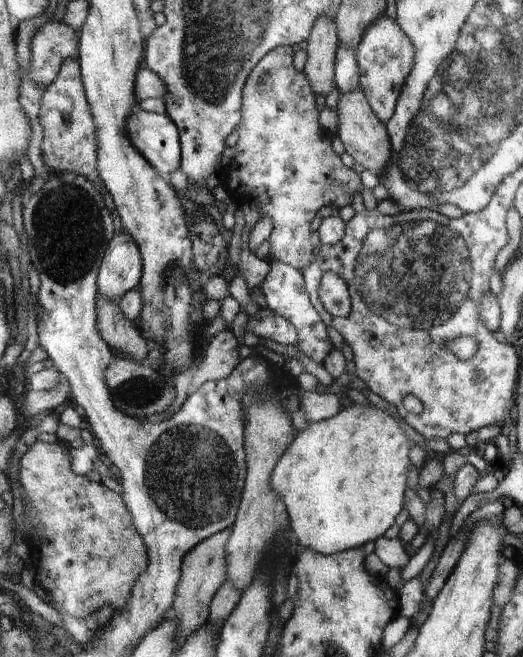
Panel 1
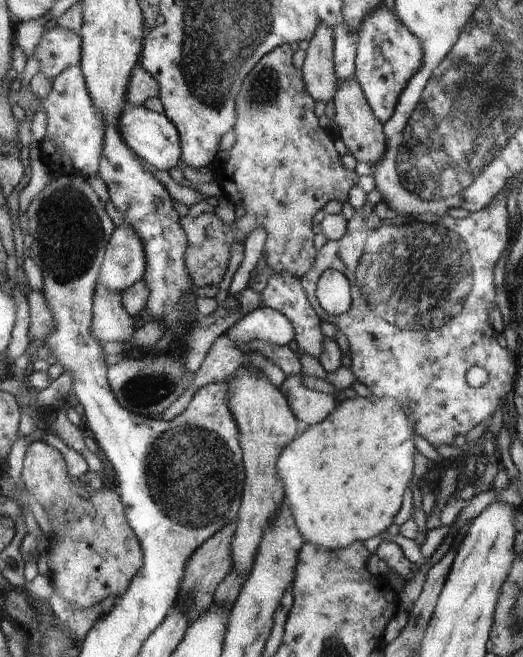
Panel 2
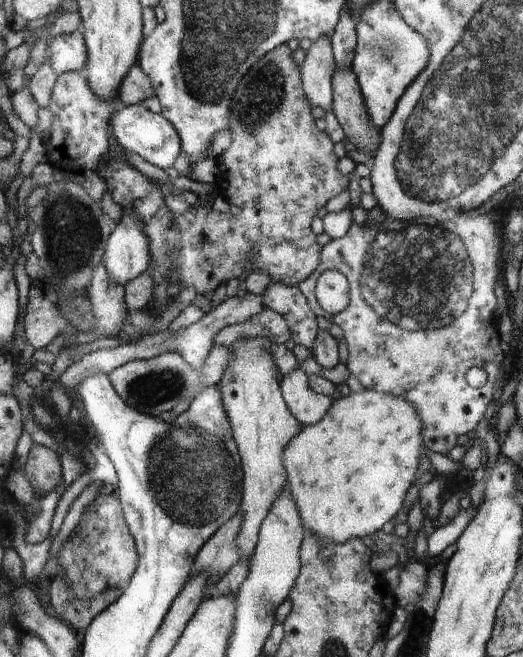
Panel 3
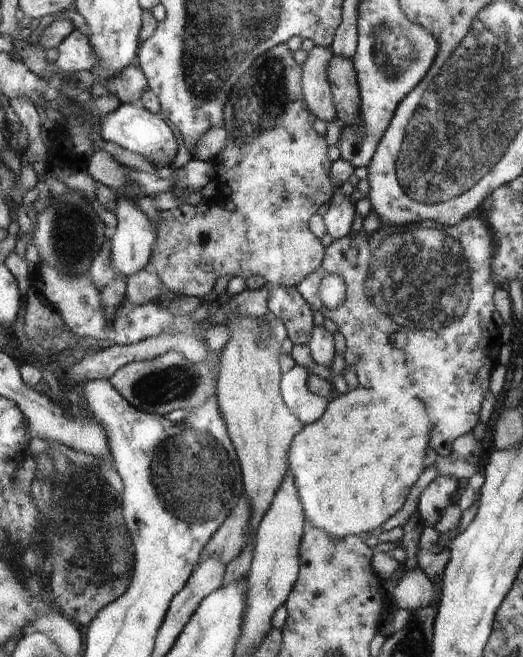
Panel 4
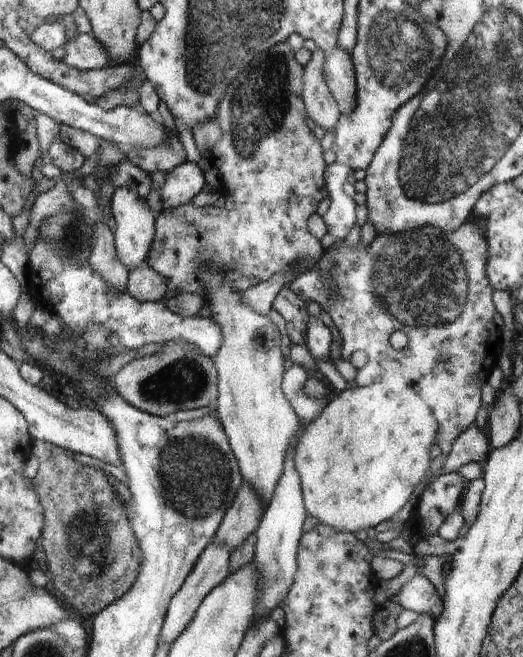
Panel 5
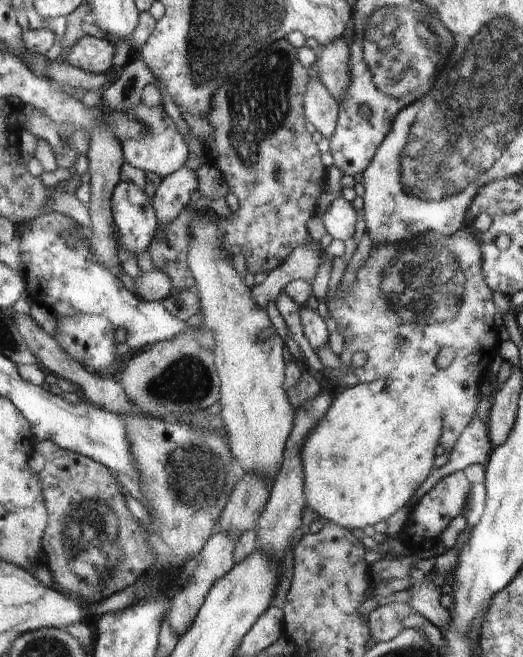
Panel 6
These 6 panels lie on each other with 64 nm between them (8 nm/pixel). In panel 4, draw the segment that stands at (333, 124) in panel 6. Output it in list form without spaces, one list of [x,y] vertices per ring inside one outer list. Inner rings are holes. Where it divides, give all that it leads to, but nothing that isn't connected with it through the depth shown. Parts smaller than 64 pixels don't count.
[[[315,46],[307,52],[306,62],[302,65],[303,97],[307,100],[307,107],[316,114],[316,120],[342,126],[336,118],[334,94],[328,76],[328,64],[334,56],[331,48],[322,46]]]

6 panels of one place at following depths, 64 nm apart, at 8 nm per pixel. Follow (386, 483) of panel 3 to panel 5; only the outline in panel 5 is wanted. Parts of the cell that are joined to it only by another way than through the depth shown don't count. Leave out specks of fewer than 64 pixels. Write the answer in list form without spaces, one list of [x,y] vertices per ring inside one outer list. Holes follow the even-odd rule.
[[[398,381],[396,388],[376,388],[376,384],[370,386],[348,386],[342,392],[331,395],[332,402],[322,409],[322,412],[312,419],[304,432],[298,438],[298,444],[294,448],[294,461],[296,472],[300,472],[300,480],[304,480],[304,504],[308,504],[308,514],[313,522],[320,522],[330,528],[336,528],[340,532],[356,532],[364,534],[369,528],[376,528],[380,522],[392,518],[408,500],[410,494],[414,492],[416,484],[422,481],[430,468],[430,446],[434,444],[434,436],[439,432],[439,421],[435,414],[430,412],[430,406],[424,404],[424,400],[418,396],[419,392],[412,390],[404,381]]]

